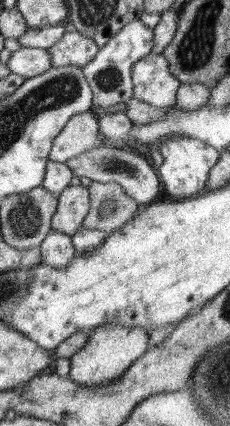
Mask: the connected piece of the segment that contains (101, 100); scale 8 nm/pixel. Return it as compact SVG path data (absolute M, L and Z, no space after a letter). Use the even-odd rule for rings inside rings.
M139 19L126 24L117 34L110 37L105 46L99 48L95 59L82 70L92 90L92 106L109 108L119 102L128 102L134 96L132 66L141 58L150 55L153 45L153 29L146 27Z

